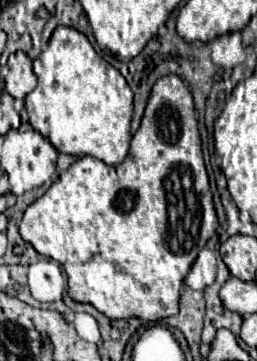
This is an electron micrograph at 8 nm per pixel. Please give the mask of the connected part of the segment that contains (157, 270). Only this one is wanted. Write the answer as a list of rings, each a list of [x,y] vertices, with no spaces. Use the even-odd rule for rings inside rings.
[[[175,74],[155,82],[141,126],[121,166],[109,168],[91,156],[75,160],[49,190],[25,210],[19,228],[25,242],[63,266],[69,280],[67,292],[75,302],[93,304],[113,320],[135,316],[145,322],[159,322],[179,312],[183,280],[215,230],[217,214],[201,152],[193,96],[187,84]]]

